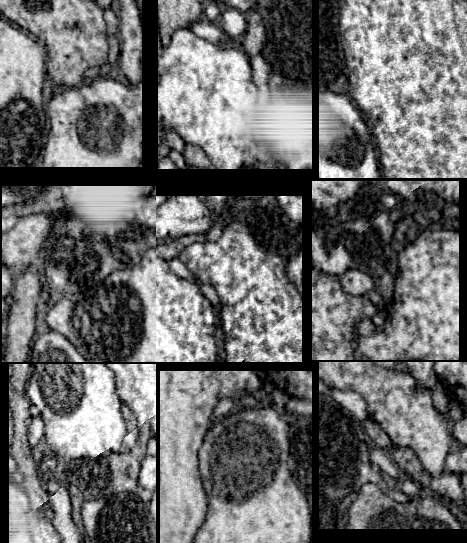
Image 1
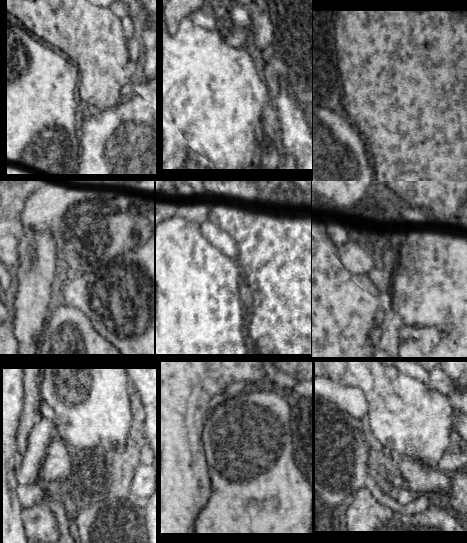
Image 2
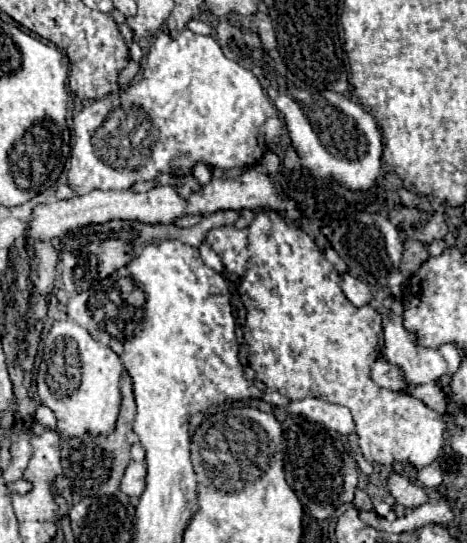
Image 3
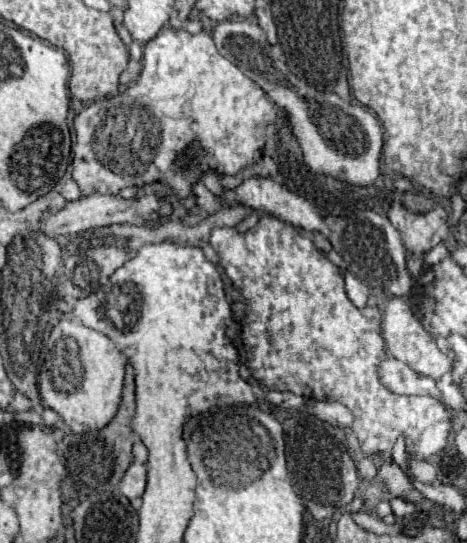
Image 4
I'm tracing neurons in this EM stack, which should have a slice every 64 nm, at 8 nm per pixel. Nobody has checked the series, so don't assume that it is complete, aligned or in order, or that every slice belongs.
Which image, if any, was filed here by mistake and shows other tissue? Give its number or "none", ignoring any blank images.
none

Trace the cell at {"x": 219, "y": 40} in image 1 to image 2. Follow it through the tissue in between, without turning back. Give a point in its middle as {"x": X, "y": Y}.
{"x": 204, "y": 20}

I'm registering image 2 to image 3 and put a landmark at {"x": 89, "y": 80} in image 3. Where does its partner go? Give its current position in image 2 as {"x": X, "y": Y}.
{"x": 99, "y": 90}

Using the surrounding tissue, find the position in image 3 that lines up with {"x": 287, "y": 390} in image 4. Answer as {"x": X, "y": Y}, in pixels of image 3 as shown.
{"x": 287, "y": 390}

